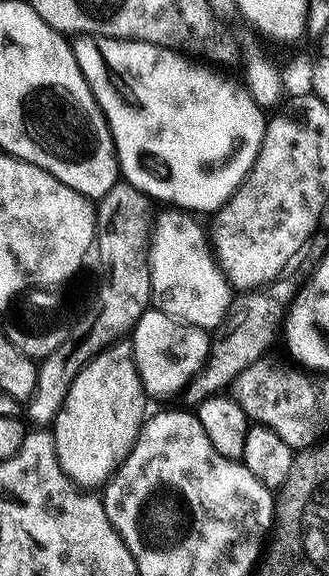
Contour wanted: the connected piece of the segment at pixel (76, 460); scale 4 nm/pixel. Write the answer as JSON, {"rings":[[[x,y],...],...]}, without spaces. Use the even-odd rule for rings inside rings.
{"rings":[[[118,340],[100,350],[81,369],[79,376],[75,376],[51,423],[53,452],[63,472],[72,482],[82,488],[97,488],[112,475],[130,437],[125,414],[139,409],[141,398],[143,399],[141,381],[128,341]]]}

